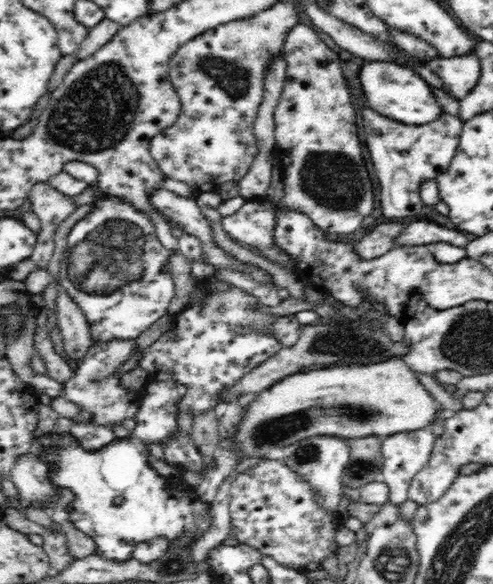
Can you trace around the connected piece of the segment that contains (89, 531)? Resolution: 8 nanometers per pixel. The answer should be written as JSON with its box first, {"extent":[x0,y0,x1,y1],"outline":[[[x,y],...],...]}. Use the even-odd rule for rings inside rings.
{"extent":[34,380,211,560],"outline":[[[163,380],[161,382],[148,382],[144,387],[145,398],[141,400],[139,411],[136,412],[134,420],[136,426],[125,438],[113,439],[98,451],[87,451],[81,443],[77,442],[71,433],[59,435],[53,433],[43,433],[35,430],[34,446],[44,446],[42,452],[43,459],[47,461],[49,470],[49,479],[56,486],[60,493],[62,489],[68,488],[74,494],[74,499],[70,503],[69,520],[71,524],[93,538],[97,544],[94,554],[99,555],[105,560],[129,560],[133,558],[135,544],[149,542],[155,538],[166,538],[177,540],[179,536],[186,538],[200,539],[209,528],[211,528],[211,519],[209,519],[210,505],[203,503],[197,493],[192,493],[191,486],[184,482],[179,482],[172,478],[162,476],[160,472],[154,470],[149,463],[147,451],[149,444],[159,444],[167,440],[175,428],[178,428],[178,411],[177,404],[183,400],[185,388],[174,380]],[[115,498],[123,498],[121,505],[115,505]]]}

